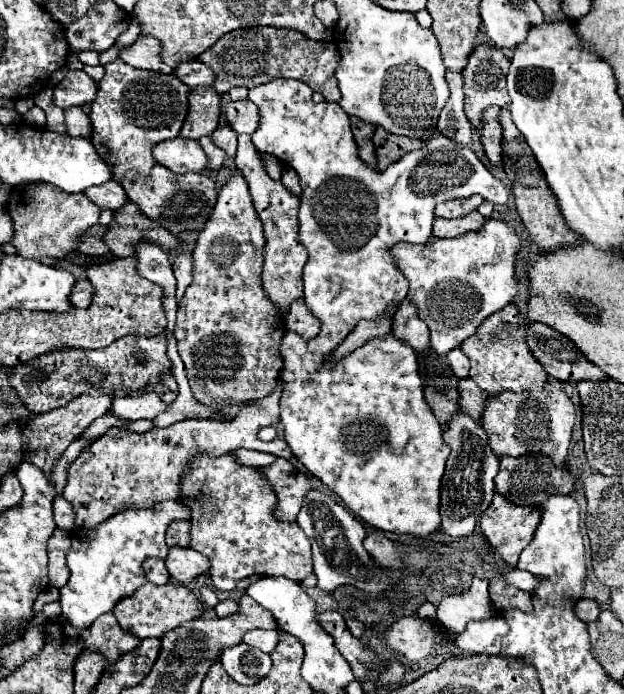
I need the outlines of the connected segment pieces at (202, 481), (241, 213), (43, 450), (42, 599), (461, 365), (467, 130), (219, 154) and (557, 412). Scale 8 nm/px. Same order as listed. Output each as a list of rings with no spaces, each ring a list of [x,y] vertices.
[[[198,452],[190,460],[186,472],[180,478],[180,502],[190,508],[190,548],[198,550],[210,560],[210,580],[218,590],[234,590],[236,582],[260,574],[260,576],[284,576],[302,582],[312,574],[312,552],[304,530],[296,522],[280,522],[274,516],[278,506],[278,496],[272,490],[268,478],[260,468],[244,466],[236,460],[234,452],[222,456],[210,456],[208,452]]]
[[[238,168],[232,170],[230,180],[218,192],[218,204],[212,212],[208,224],[196,240],[192,252],[194,258],[194,280],[186,288],[182,302],[178,304],[176,318],[176,338],[178,352],[186,366],[186,376],[190,380],[192,394],[198,402],[210,406],[226,406],[234,402],[260,400],[268,396],[282,370],[282,360],[278,352],[280,338],[284,336],[284,320],[276,316],[276,308],[262,290],[262,224],[252,208],[248,184]]]
[[[90,388],[88,392],[70,400],[68,404],[54,408],[52,412],[36,414],[32,416],[32,420],[28,420],[28,432],[32,432],[32,440],[28,440],[28,462],[38,466],[52,486],[54,482],[50,478],[52,478],[54,464],[58,462],[58,458],[62,458],[64,450],[70,446],[72,440],[76,440],[96,418],[104,416],[110,410],[112,400],[114,400],[112,392],[104,392],[102,388]]]
[[[48,588],[46,592],[42,592],[42,594],[36,598],[36,604],[34,604],[34,612],[40,612],[40,610],[42,610],[42,606],[44,606],[46,602],[54,602],[54,600],[58,600],[58,598],[60,598],[58,590],[56,590],[56,588]]]
[[[456,348],[456,350],[452,350],[452,352],[448,352],[448,362],[450,362],[450,366],[452,366],[452,370],[454,370],[454,374],[456,374],[456,378],[468,378],[468,370],[470,370],[470,362],[468,362],[468,358],[462,354],[462,350],[460,348]]]
[[[446,72],[446,82],[450,86],[450,98],[444,104],[438,118],[438,132],[462,146],[472,144],[472,124],[464,112],[464,90],[462,90],[462,74]]]
[[[204,136],[204,138],[200,138],[198,142],[200,142],[200,146],[204,148],[206,156],[210,158],[210,170],[220,170],[220,168],[226,164],[226,154],[224,154],[224,150],[220,150],[218,146],[214,146],[212,140],[210,140],[210,136]]]
[[[560,382],[548,384],[548,388],[530,388],[528,392],[502,392],[496,398],[486,400],[482,414],[482,428],[488,432],[490,446],[498,458],[502,456],[526,456],[532,452],[552,458],[556,466],[564,466],[568,460],[568,446],[572,438],[572,426],[576,420],[570,398],[560,388]]]

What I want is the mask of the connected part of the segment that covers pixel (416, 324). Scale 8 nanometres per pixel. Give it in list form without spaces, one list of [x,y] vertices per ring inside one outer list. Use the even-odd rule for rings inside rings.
[[[404,300],[400,304],[400,310],[394,316],[392,334],[394,334],[394,338],[408,344],[414,352],[424,352],[430,348],[430,344],[428,344],[430,342],[430,330],[416,316],[416,310],[408,300]]]

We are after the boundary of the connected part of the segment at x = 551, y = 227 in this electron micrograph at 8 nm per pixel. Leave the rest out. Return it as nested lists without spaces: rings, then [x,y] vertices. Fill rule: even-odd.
[[[502,108],[500,120],[502,120],[502,130],[504,130],[504,140],[502,140],[504,170],[506,170],[508,178],[512,178],[516,210],[518,210],[518,216],[522,218],[526,230],[530,232],[532,242],[536,242],[540,252],[546,252],[546,254],[556,248],[564,248],[564,246],[580,246],[582,240],[574,232],[568,232],[568,226],[564,224],[564,218],[560,216],[560,208],[556,208],[556,198],[552,196],[552,192],[548,192],[544,174],[540,172],[540,166],[536,164],[536,158],[532,156],[532,150],[528,148],[524,136],[514,126],[510,112]]]

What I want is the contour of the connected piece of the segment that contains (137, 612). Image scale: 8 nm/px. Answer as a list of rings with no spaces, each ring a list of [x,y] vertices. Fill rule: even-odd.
[[[144,584],[144,588],[136,590],[134,596],[120,600],[114,607],[114,616],[118,618],[120,626],[132,634],[136,634],[140,640],[144,638],[162,638],[164,632],[174,630],[176,626],[188,622],[188,620],[196,620],[200,618],[204,606],[198,600],[198,596],[182,586],[182,584],[164,584],[164,586],[156,586],[156,584]]]

